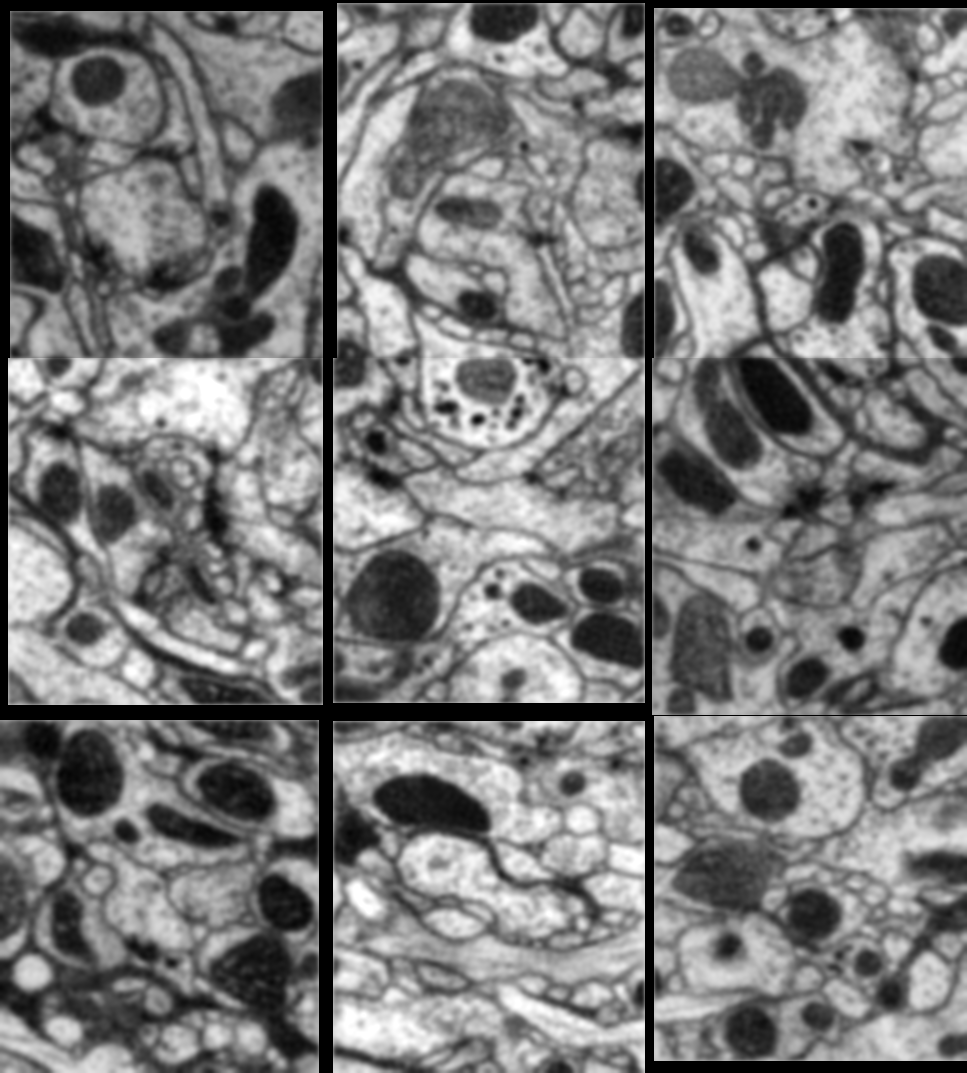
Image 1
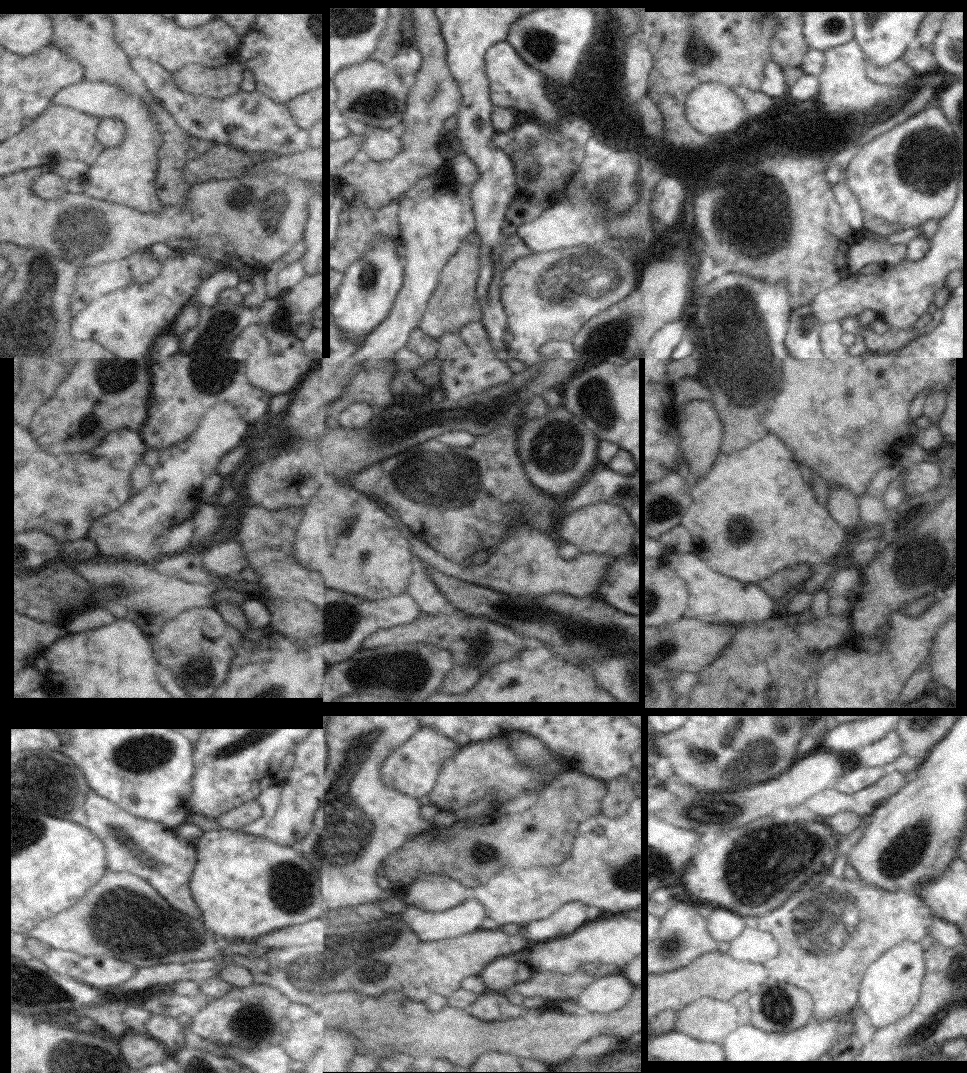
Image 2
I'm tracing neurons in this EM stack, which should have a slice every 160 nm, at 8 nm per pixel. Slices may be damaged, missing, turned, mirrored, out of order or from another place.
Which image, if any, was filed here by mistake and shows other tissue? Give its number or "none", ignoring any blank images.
none

